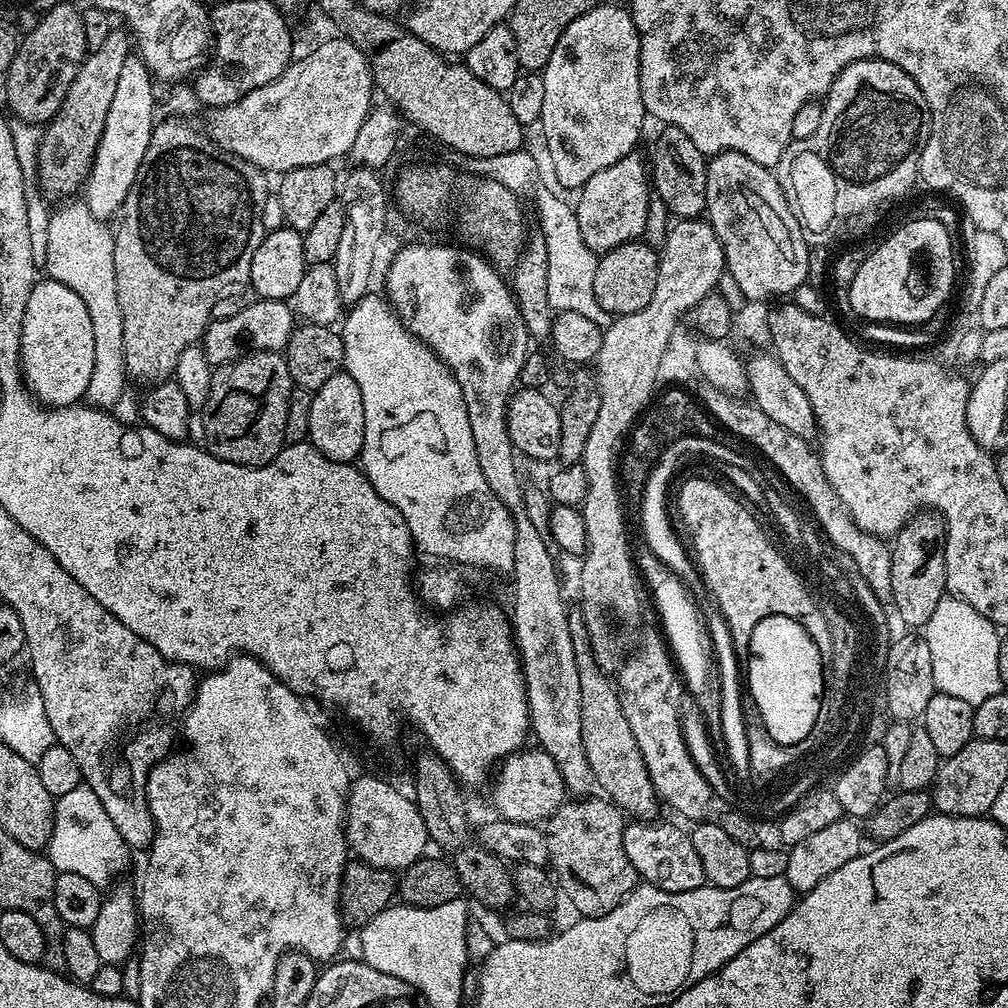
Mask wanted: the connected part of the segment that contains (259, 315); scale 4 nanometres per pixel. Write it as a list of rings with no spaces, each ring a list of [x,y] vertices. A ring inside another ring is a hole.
[[[257,298],[253,304],[246,306],[246,310],[238,310],[234,318],[209,320],[208,328],[202,337],[202,347],[206,358],[213,366],[227,364],[230,360],[238,360],[245,350],[283,353],[297,327],[298,317],[288,300]]]

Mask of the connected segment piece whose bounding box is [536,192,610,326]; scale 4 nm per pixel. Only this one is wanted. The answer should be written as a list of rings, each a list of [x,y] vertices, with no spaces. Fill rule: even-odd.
[[[540,192],[536,196],[536,220],[540,223],[539,235],[546,242],[548,292],[553,298],[568,296],[567,311],[583,314],[595,324],[607,325],[609,314],[602,310],[602,306],[598,306],[598,298],[594,298],[594,265],[598,256],[586,246],[586,242],[582,242],[582,230],[578,230],[575,207],[552,192]]]

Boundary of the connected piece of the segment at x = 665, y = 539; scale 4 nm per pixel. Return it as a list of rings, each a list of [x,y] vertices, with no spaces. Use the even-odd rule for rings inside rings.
[[[701,436],[695,441],[684,439],[684,442],[673,443],[666,448],[647,478],[647,484],[644,487],[644,492],[638,506],[640,507],[640,524],[644,536],[643,543],[660,561],[666,563],[666,566],[670,567],[676,576],[680,577],[685,583],[690,584],[693,578],[697,577],[698,572],[689,551],[686,549],[685,543],[683,546],[678,540],[678,536],[670,524],[670,518],[666,510],[665,492],[684,456],[697,456],[704,460],[711,459],[724,462],[735,460],[736,456],[735,453],[732,453],[730,447],[716,441],[716,438],[713,437]],[[696,448],[700,448],[697,455]],[[712,452],[714,452],[713,456]]]

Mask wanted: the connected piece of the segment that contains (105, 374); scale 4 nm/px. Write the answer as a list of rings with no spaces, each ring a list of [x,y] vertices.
[[[83,200],[70,202],[62,208],[57,208],[51,213],[48,226],[48,239],[46,249],[45,273],[47,279],[62,282],[62,286],[70,286],[70,290],[74,290],[74,294],[78,294],[78,298],[82,298],[82,302],[86,302],[86,310],[90,310],[90,323],[94,326],[94,370],[90,373],[90,386],[86,386],[86,394],[84,400],[93,408],[103,408],[105,410],[115,409],[115,404],[124,396],[124,384],[129,383],[128,371],[126,370],[126,349],[122,347],[122,306],[118,306],[118,286],[114,282],[114,246],[115,235],[112,230],[107,229],[108,226],[101,220],[94,218],[89,210],[89,206]]]

